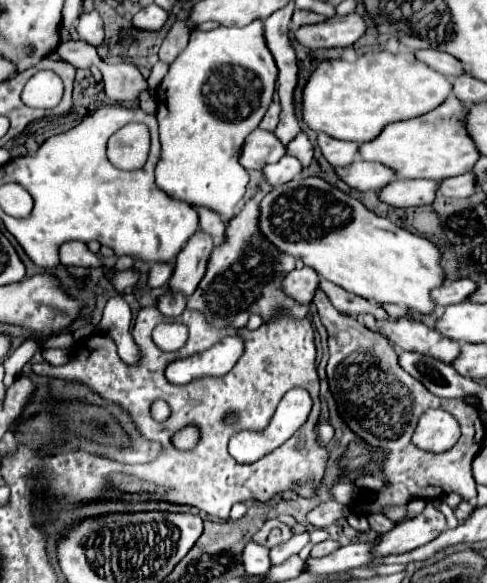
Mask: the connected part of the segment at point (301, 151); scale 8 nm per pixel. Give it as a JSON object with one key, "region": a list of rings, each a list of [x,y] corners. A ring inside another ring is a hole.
{"region":[[[298,132],[298,136],[286,148],[288,148],[288,154],[294,154],[304,166],[310,164],[312,154],[314,154],[314,148],[312,148],[306,132]]]}

